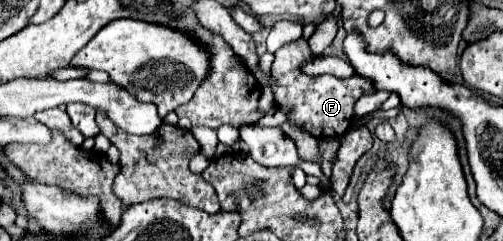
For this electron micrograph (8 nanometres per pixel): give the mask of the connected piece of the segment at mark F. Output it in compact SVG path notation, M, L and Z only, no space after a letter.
M294 40L286 46L282 46L274 54L274 64L272 64L272 90L276 96L276 106L282 110L288 110L288 124L306 130L314 138L338 138L342 136L350 126L354 118L354 104L358 102L360 96L372 90L370 80L362 76L352 76L352 78L336 78L330 74L324 76L308 76L302 72L302 64L308 60L314 60L316 56L312 54L310 46L306 40Z

